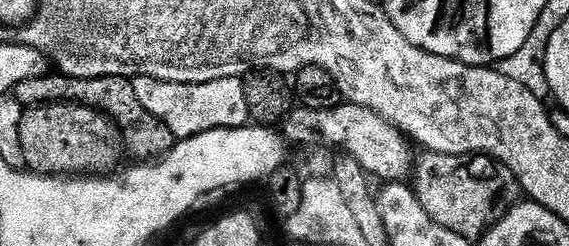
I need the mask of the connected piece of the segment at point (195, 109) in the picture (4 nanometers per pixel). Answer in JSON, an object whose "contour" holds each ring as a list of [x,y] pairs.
{"contour":[[[146,76],[132,77],[135,98],[159,122],[171,130],[177,140],[186,140],[220,128],[243,128],[250,123],[247,99],[244,93],[245,80],[239,76],[223,78],[202,84],[176,84]]]}

